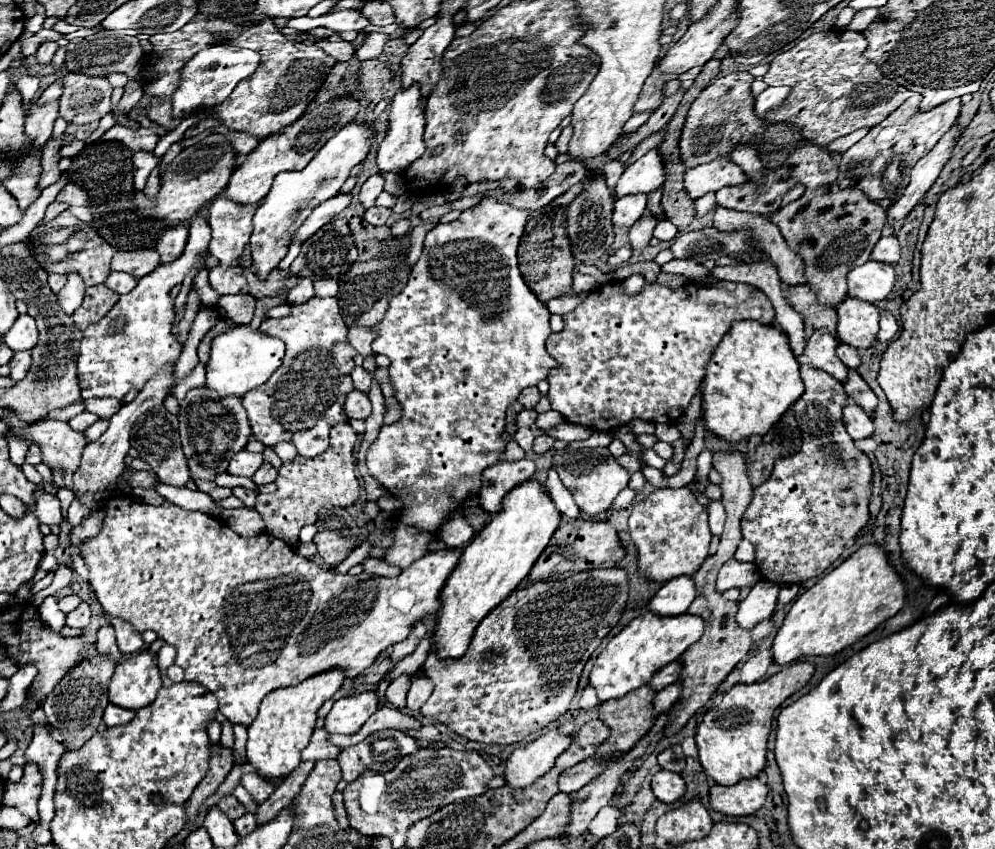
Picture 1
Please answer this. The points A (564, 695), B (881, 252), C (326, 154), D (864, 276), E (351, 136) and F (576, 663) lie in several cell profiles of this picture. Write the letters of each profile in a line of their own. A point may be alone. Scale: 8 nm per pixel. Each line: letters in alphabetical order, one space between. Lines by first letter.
A F
B
C E
D

